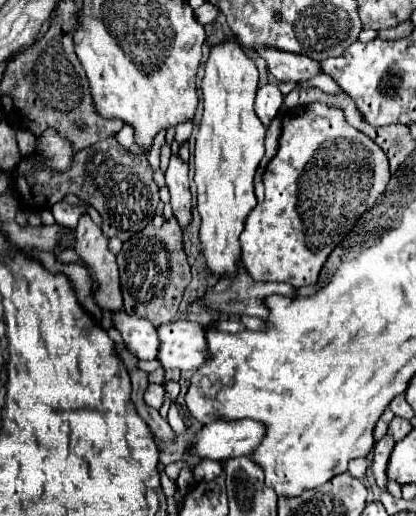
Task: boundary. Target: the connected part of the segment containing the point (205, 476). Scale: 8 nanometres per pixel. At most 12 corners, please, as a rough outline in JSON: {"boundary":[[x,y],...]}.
{"boundary":[[203,459],[192,469],[196,481],[212,481],[223,471],[218,461]]}

